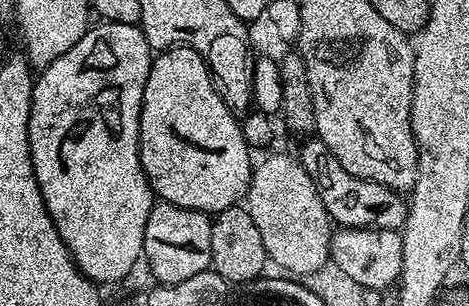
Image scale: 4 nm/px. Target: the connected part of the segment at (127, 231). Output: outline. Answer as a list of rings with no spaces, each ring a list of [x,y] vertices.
[[[103,20],[98,26],[91,26],[87,29],[84,36],[80,36],[80,40],[76,40],[76,44],[72,44],[72,48],[68,48],[68,52],[64,52],[56,60],[52,60],[52,64],[48,64],[34,79],[34,87],[32,88],[32,108],[30,109],[30,119],[28,120],[28,140],[30,141],[30,155],[32,156],[32,168],[36,180],[40,184],[40,192],[44,196],[44,204],[48,208],[48,212],[52,216],[55,228],[60,232],[60,236],[64,240],[64,244],[68,248],[68,252],[74,258],[74,263],[79,270],[95,284],[103,284],[102,282],[118,282],[121,278],[126,278],[134,270],[134,265],[140,262],[143,257],[142,245],[144,244],[144,228],[148,224],[148,216],[152,212],[156,201],[156,195],[150,189],[150,182],[146,179],[144,168],[140,164],[140,148],[138,147],[138,137],[140,136],[140,112],[142,111],[142,101],[144,100],[144,84],[148,80],[148,72],[150,71],[150,63],[152,61],[152,51],[148,40],[144,36],[141,25],[133,26],[132,24],[116,24],[115,22],[107,22]]]

